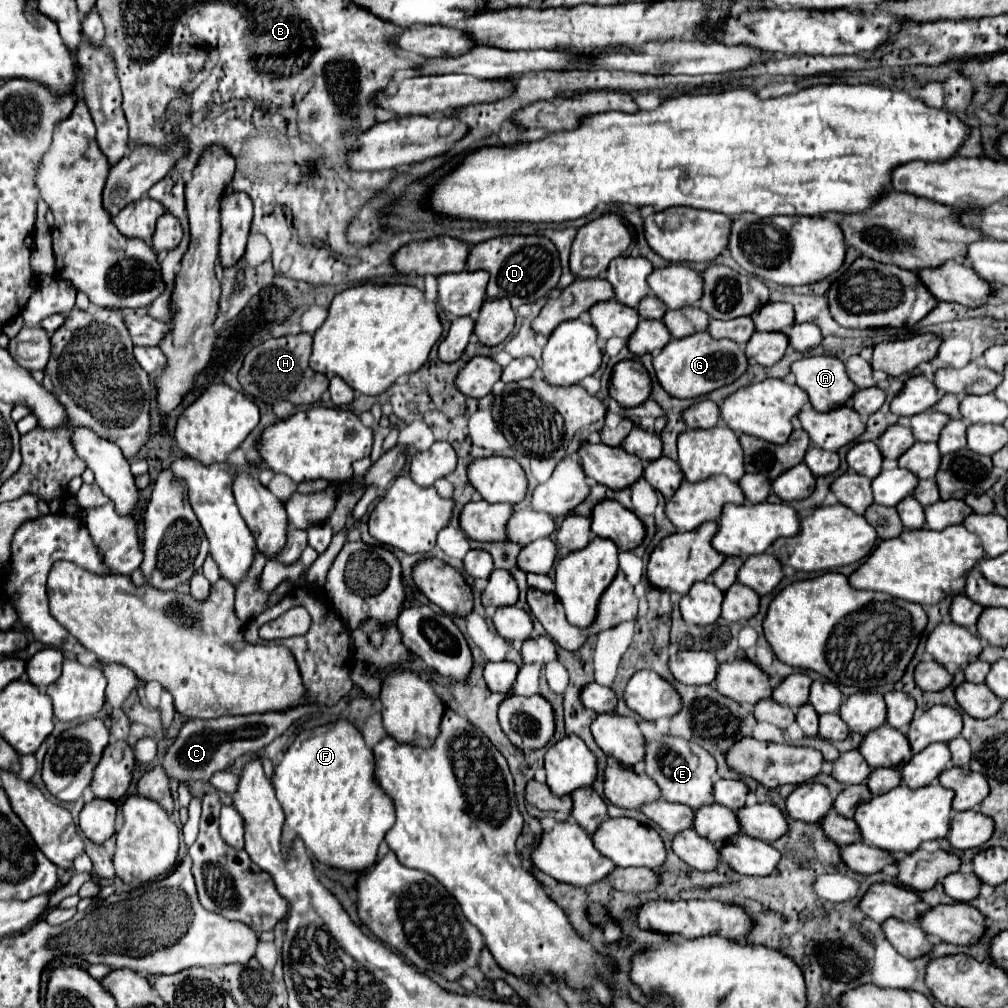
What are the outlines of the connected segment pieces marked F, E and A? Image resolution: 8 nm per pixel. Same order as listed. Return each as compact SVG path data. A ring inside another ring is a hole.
M338 720L296 736L280 764L272 784L286 814L282 852L288 858L292 840L300 838L312 856L332 868L364 872L374 866L376 852L394 824L392 800L374 784L372 750L348 720Z
M674 736L648 740L646 748L648 752L644 758L644 770L648 776L656 780L656 784L660 784L664 800L686 804L692 810L698 810L714 802L712 790L716 778L716 760L708 752L704 752L704 748L700 748L700 756L696 756L688 740L680 740Z
M810 356L792 364L796 384L810 396L810 404L820 412L844 406L856 392L856 384L846 374L846 364L832 356Z

